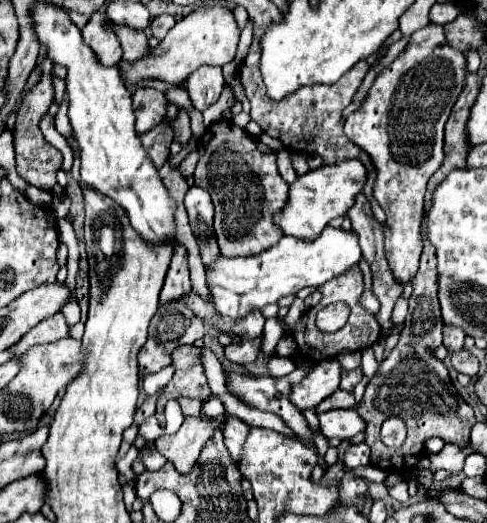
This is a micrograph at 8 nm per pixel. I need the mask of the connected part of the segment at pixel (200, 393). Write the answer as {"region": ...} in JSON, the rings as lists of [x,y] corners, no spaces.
{"region":[[[180,346],[172,352],[172,366],[174,366],[174,376],[162,390],[156,402],[156,418],[160,420],[160,426],[164,426],[164,404],[170,398],[196,398],[196,400],[208,400],[210,398],[210,388],[206,384],[204,368],[198,360],[200,348],[196,346]]]}

